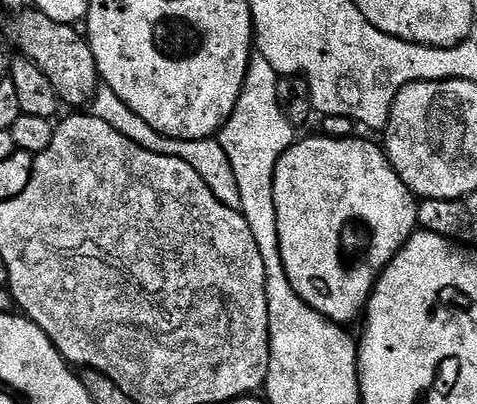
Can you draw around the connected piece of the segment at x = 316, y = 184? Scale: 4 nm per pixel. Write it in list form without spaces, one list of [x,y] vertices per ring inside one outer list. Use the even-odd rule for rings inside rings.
[[[307,137],[304,139],[304,141],[299,139],[292,144],[291,148],[285,151],[285,155],[281,155],[281,159],[275,168],[275,178],[273,179],[273,203],[277,207],[277,239],[279,240],[279,246],[281,247],[281,259],[287,257],[285,275],[289,275],[289,283],[299,285],[299,281],[343,281],[343,277],[351,277],[351,301],[347,301],[347,305],[351,305],[351,320],[353,323],[358,322],[360,318],[364,316],[367,308],[367,300],[371,298],[371,293],[375,290],[376,279],[382,275],[384,267],[386,267],[386,265],[388,265],[388,263],[395,258],[397,251],[401,251],[401,247],[404,245],[404,243],[415,234],[419,224],[418,209],[420,202],[417,200],[415,194],[412,193],[411,189],[409,187],[405,187],[405,183],[401,178],[399,178],[397,171],[389,163],[386,152],[384,152],[384,150],[380,148],[376,142],[375,145],[371,141],[362,141],[362,139],[359,137]],[[351,229],[355,229],[355,249],[351,249],[351,241],[343,241],[343,237],[347,237],[347,233],[351,233]],[[347,249],[351,249],[351,253],[355,253],[355,269],[347,269],[347,261],[343,261],[343,253],[347,253]]]

